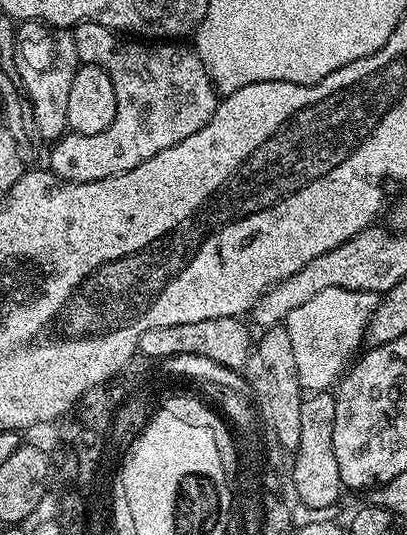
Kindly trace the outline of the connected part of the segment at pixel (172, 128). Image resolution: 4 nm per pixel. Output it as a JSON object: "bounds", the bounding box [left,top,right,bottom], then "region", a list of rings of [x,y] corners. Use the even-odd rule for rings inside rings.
{"bounds":[49,22,220,182],"region":[[[79,22],[73,27],[72,33],[79,63],[99,66],[108,72],[112,88],[116,88],[116,116],[112,124],[104,128],[104,132],[96,132],[92,136],[67,132],[49,147],[49,169],[63,182],[104,180],[108,176],[128,172],[136,168],[136,164],[152,160],[156,152],[164,152],[164,148],[180,144],[180,140],[192,136],[192,132],[200,132],[200,128],[212,120],[212,112],[216,112],[220,95],[214,89],[214,81],[208,76],[197,50],[189,45],[174,40],[135,40],[95,22]]]}

